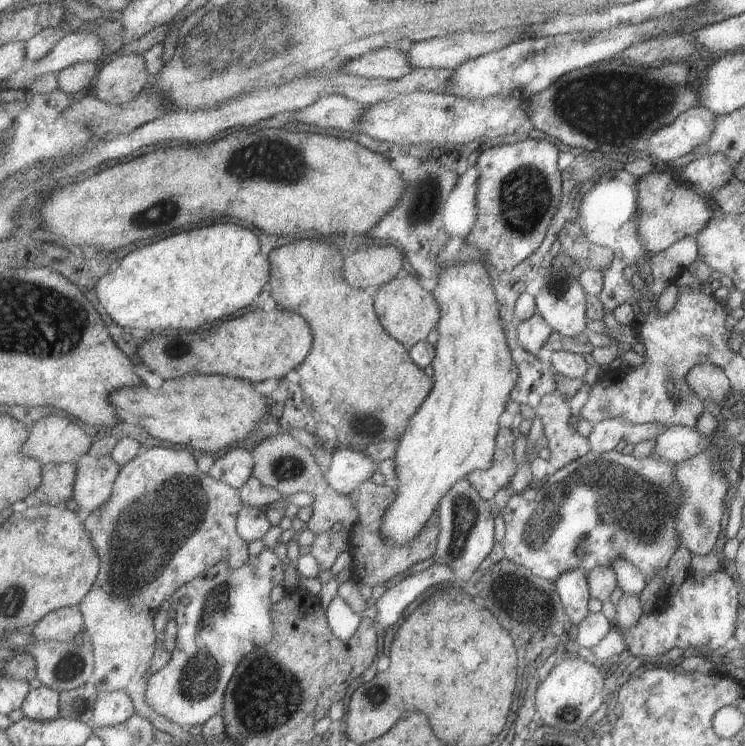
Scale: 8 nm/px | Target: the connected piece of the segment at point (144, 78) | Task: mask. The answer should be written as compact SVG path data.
M137 53L130 55L118 54L115 60L110 61L100 70L94 87L97 96L101 100L115 105L125 105L132 103L149 86L150 78L151 74L148 71L144 55Z

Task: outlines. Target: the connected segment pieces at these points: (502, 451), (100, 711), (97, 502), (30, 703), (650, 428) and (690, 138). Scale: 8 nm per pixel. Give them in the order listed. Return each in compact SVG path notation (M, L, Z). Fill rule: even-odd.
M501 426L493 466L487 470L474 470L468 475L468 479L475 488L478 488L485 500L494 499L515 474L515 462L511 454L513 454L513 434L509 427Z
M125 690L100 692L94 710L94 724L97 727L112 727L127 722L137 714L131 695Z
M91 453L79 459L76 474L74 500L82 514L101 508L114 494L114 484L122 471L112 455L93 456Z
M41 684L29 692L21 709L25 716L33 720L55 720L62 716L60 693L50 686Z
M613 417L592 424L591 432L586 439L589 441L591 451L604 453L615 448L621 439L635 445L643 440L655 439L663 430L665 428L662 424L641 423L634 425L619 417Z
M697 106L687 109L675 120L663 125L648 138L645 154L670 164L679 156L691 152L695 146L705 144L716 127L716 114L708 108Z

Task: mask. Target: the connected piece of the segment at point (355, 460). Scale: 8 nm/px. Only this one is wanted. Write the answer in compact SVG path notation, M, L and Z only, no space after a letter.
M357 448L332 450L332 452L332 463L325 474L335 492L349 497L375 472L385 476L388 484L397 484L398 472L394 458L377 462L370 459L365 450Z

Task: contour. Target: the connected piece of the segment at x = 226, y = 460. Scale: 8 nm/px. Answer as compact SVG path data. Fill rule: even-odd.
M234 447L214 461L211 476L240 489L254 475L254 454L246 448Z

